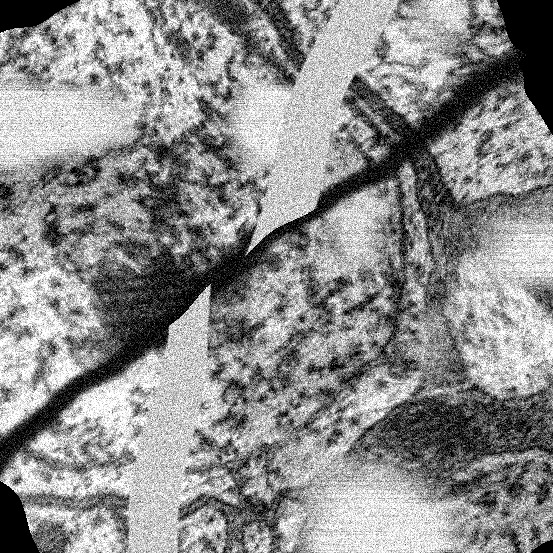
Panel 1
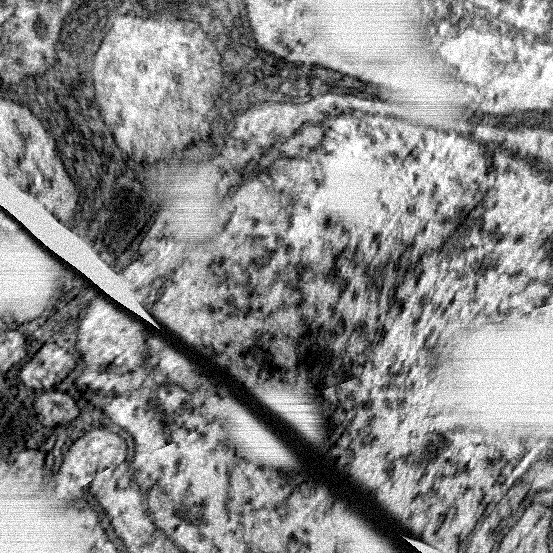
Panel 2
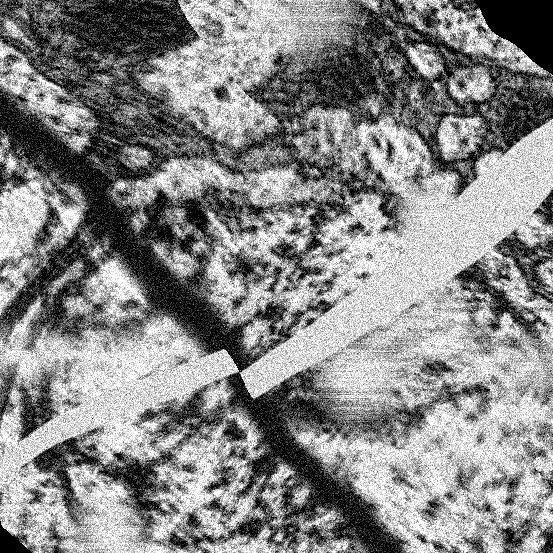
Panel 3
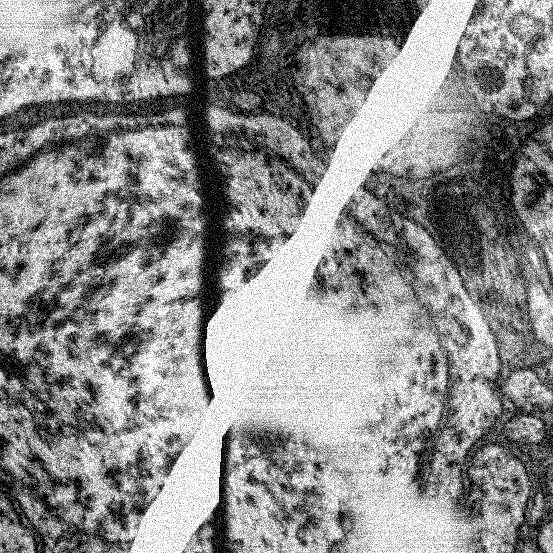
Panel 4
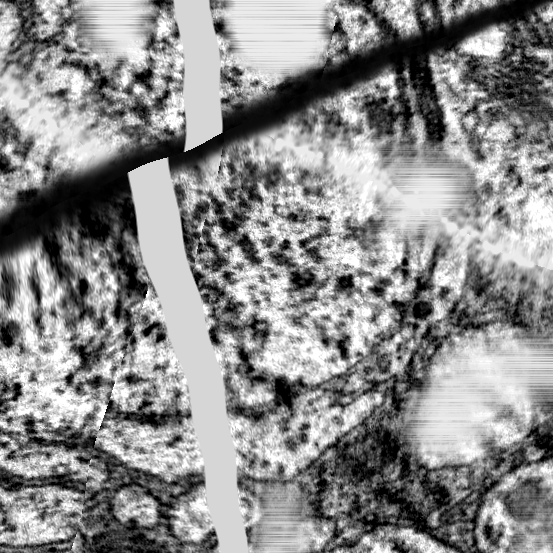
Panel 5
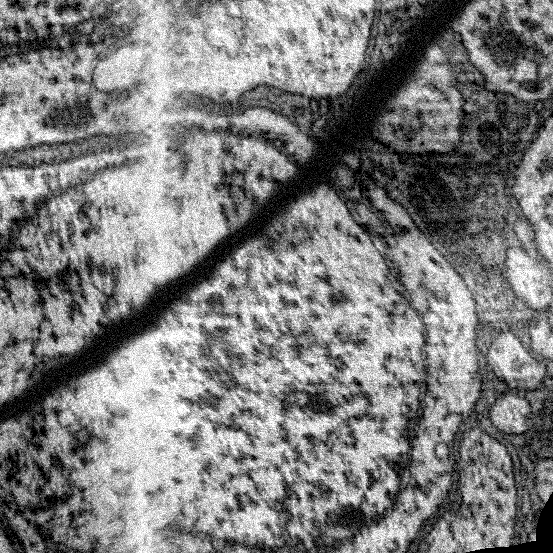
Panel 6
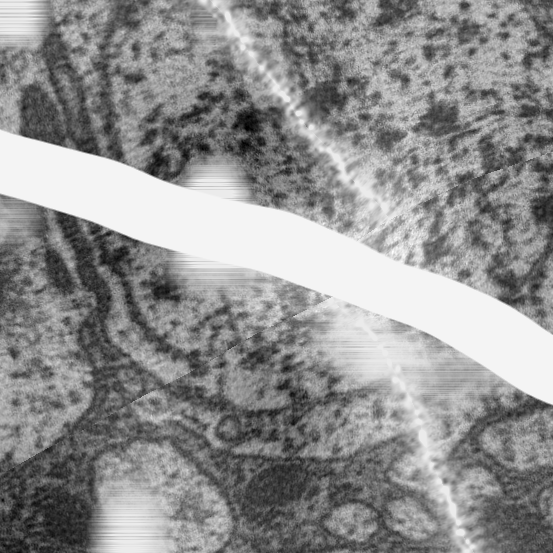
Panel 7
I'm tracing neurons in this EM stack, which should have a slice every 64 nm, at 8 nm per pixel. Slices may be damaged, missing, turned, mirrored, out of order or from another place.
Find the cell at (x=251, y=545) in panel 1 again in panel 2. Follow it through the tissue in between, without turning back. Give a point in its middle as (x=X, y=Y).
(x=55, y=409)

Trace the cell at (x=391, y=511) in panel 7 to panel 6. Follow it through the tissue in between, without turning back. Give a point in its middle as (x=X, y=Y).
(x=551, y=338)

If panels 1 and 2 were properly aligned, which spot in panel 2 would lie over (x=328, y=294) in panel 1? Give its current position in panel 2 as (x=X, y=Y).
(x=281, y=253)

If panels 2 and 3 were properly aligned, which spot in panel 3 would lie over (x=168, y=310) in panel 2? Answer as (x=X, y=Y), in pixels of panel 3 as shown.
(x=370, y=208)

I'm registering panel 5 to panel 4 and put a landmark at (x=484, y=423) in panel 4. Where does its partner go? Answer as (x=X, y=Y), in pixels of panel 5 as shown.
(x=141, y=462)

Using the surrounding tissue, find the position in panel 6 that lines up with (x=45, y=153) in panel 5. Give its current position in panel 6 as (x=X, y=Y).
(x=85, y=510)

